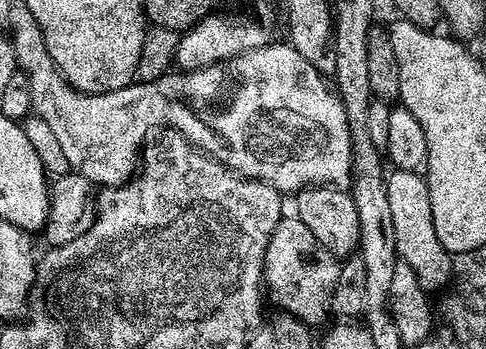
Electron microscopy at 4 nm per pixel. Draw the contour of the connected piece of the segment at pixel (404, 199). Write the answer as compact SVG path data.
M392 170L386 176L386 194L390 198L390 214L394 218L394 246L396 255L418 278L418 286L429 294L439 293L449 285L452 277L453 253L438 242L434 230L434 210L430 210L428 182L424 176L415 176L406 170Z

